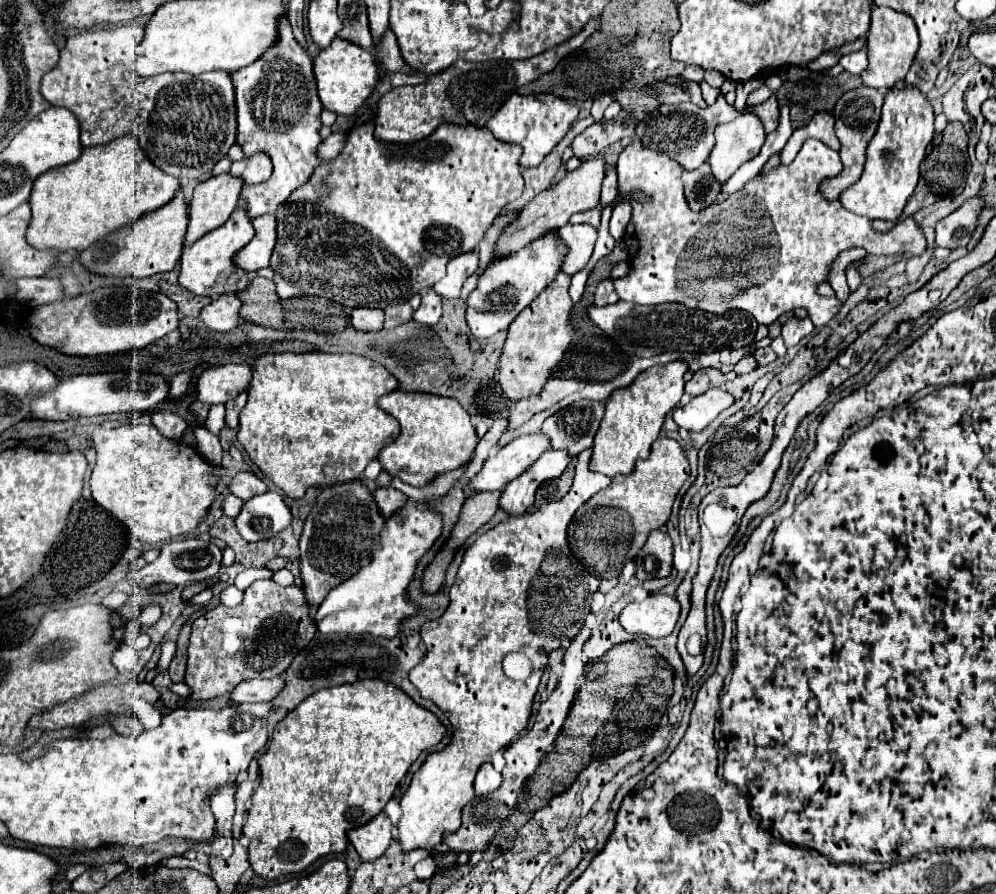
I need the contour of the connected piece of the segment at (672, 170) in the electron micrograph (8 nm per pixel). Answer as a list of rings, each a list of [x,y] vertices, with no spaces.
[[[633,139],[633,141],[621,151],[619,161],[617,161],[619,193],[625,195],[625,193],[629,193],[629,191],[633,191],[633,189],[641,189],[641,191],[649,193],[651,199],[649,199],[647,205],[631,205],[631,207],[633,207],[633,217],[631,217],[631,221],[629,221],[629,225],[627,225],[627,231],[625,231],[625,237],[623,237],[627,249],[629,249],[631,273],[629,273],[625,279],[615,281],[615,291],[617,291],[619,299],[623,299],[623,301],[635,301],[635,303],[639,303],[639,305],[659,305],[659,303],[665,303],[665,301],[669,301],[669,303],[671,303],[671,301],[679,301],[679,303],[687,303],[687,305],[691,305],[691,307],[699,307],[699,309],[703,309],[703,311],[707,311],[707,313],[725,313],[725,311],[729,311],[729,309],[743,309],[743,311],[749,311],[749,313],[751,313],[759,323],[763,323],[763,325],[771,325],[771,323],[777,321],[783,313],[793,311],[793,309],[797,309],[797,307],[803,307],[803,309],[807,311],[807,315],[811,317],[811,321],[813,321],[815,327],[827,325],[827,323],[839,313],[839,309],[841,309],[843,303],[841,303],[839,299],[831,299],[831,297],[819,295],[819,293],[817,293],[817,285],[821,285],[823,281],[827,281],[827,275],[829,275],[829,271],[831,271],[831,265],[833,265],[833,261],[837,259],[837,255],[839,255],[841,251],[853,249],[853,247],[863,247],[867,253],[873,253],[873,255],[905,255],[905,257],[917,257],[917,255],[923,255],[925,249],[927,249],[927,239],[925,239],[923,231],[919,229],[919,225],[917,225],[917,221],[915,221],[913,217],[907,217],[905,221],[899,221],[895,229],[889,229],[889,231],[885,231],[885,233],[879,233],[879,231],[875,231],[875,229],[871,227],[871,219],[869,219],[869,217],[861,217],[861,215],[855,215],[855,213],[847,211],[843,205],[839,205],[839,203],[841,203],[839,199],[827,201],[827,199],[823,197],[823,193],[819,191],[819,185],[821,185],[823,179],[837,177],[837,175],[841,173],[841,169],[843,169],[843,163],[841,163],[837,151],[829,149],[825,143],[821,143],[821,141],[817,141],[817,139],[807,139],[793,163],[789,163],[789,165],[779,165],[779,167],[771,169],[769,173],[763,173],[763,175],[759,173],[759,175],[755,175],[741,191],[733,193],[733,195],[727,197],[723,203],[713,203],[713,205],[709,205],[707,209],[703,209],[703,211],[699,211],[699,213],[693,213],[693,211],[689,209],[687,201],[685,201],[685,195],[683,195],[681,165],[679,165],[677,161],[661,155],[661,153],[655,153],[655,151],[651,151],[651,149],[645,149],[639,139]]]

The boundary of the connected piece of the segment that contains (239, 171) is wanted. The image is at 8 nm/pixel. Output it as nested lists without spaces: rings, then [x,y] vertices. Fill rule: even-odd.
[[[255,153],[255,157],[243,157],[231,165],[233,177],[241,177],[243,183],[263,183],[271,177],[271,159],[265,153]]]

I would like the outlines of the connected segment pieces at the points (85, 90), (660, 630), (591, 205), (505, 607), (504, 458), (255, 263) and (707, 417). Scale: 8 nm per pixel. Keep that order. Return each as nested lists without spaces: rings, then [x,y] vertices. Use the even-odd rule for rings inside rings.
[[[123,25],[113,31],[85,31],[83,37],[73,35],[67,39],[67,45],[61,51],[61,59],[43,77],[43,97],[57,107],[65,107],[71,113],[75,113],[79,125],[81,125],[81,145],[93,147],[93,145],[105,145],[125,133],[131,133],[135,129],[137,143],[141,147],[151,147],[151,161],[155,167],[165,171],[167,175],[179,177],[179,179],[199,179],[207,173],[211,173],[213,165],[221,161],[229,147],[235,143],[237,135],[237,115],[235,115],[235,91],[233,83],[227,71],[209,71],[201,75],[189,75],[189,73],[161,73],[153,77],[141,77],[131,69],[119,71],[119,63],[115,57],[111,57],[111,45],[113,41],[121,37],[129,43],[137,39],[137,43],[143,39],[143,29],[137,25]]]
[[[649,595],[641,603],[629,603],[619,621],[623,629],[631,635],[647,635],[647,637],[667,637],[677,619],[679,619],[679,603],[671,595]]]
[[[595,157],[591,161],[585,161],[581,163],[575,171],[567,173],[557,185],[545,189],[543,193],[539,193],[533,201],[529,201],[517,215],[515,221],[511,221],[499,235],[499,241],[493,249],[493,259],[503,259],[503,257],[509,257],[513,253],[517,253],[519,249],[523,249],[525,245],[529,245],[531,241],[543,237],[545,233],[553,231],[553,229],[559,229],[563,227],[569,217],[573,213],[579,213],[579,211],[589,211],[589,209],[595,209],[599,205],[599,199],[601,199],[601,181],[605,177],[605,163],[603,159]]]
[[[585,449],[583,453],[577,455],[575,481],[569,493],[561,501],[547,503],[533,513],[511,515],[507,521],[485,531],[463,555],[457,581],[449,591],[451,603],[447,611],[443,613],[443,617],[429,621],[427,625],[421,627],[421,637],[427,647],[427,655],[411,671],[409,679],[419,689],[423,699],[433,701],[447,715],[453,727],[453,735],[451,735],[451,743],[443,751],[431,753],[427,757],[421,769],[413,775],[409,789],[401,797],[403,815],[397,823],[397,841],[401,843],[401,849],[405,853],[413,849],[433,851],[437,845],[443,843],[447,833],[457,833],[457,829],[461,827],[461,811],[475,797],[473,781],[475,781],[477,769],[483,763],[489,763],[493,753],[497,753],[507,743],[511,743],[511,739],[527,727],[533,697],[537,693],[541,679],[511,681],[503,673],[503,665],[501,665],[505,653],[509,651],[525,653],[533,661],[535,677],[541,677],[547,667],[549,653],[561,647],[561,639],[573,639],[581,631],[583,619],[591,613],[591,601],[593,601],[595,591],[599,589],[601,579],[597,575],[591,575],[581,565],[581,561],[571,553],[569,541],[567,541],[567,527],[575,511],[583,503],[587,503],[595,493],[599,493],[611,483],[607,475],[589,471],[589,459],[591,459],[591,449]],[[563,545],[567,545],[567,555],[553,557],[553,571],[551,569],[543,571],[541,565],[545,559],[549,559],[547,551],[563,547]]]
[[[541,431],[517,437],[483,463],[483,469],[471,481],[471,487],[475,491],[505,489],[507,483],[525,473],[549,447],[551,439]]]
[[[263,215],[253,219],[255,237],[235,255],[235,263],[247,271],[259,271],[269,267],[269,257],[277,241],[277,219],[275,215]]]
[[[709,389],[693,397],[685,407],[673,411],[673,421],[687,431],[703,431],[723,409],[733,405],[733,395],[725,389]]]

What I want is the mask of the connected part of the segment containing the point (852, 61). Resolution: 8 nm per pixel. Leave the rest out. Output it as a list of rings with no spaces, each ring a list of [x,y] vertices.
[[[861,49],[861,51],[855,51],[855,53],[843,55],[839,63],[845,71],[849,71],[853,75],[859,75],[861,71],[867,69],[867,53],[865,53],[865,49]]]

